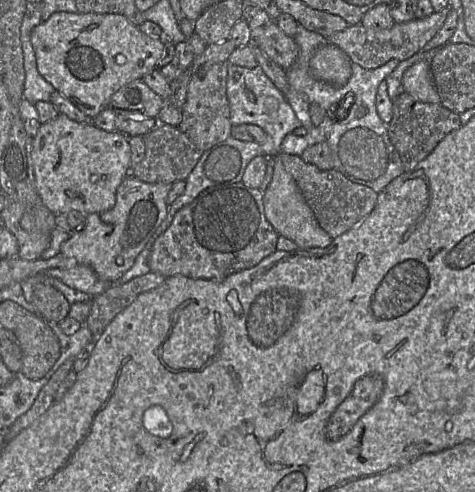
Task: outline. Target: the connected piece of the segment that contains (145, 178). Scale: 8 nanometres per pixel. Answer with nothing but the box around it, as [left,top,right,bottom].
[129,123,204,184]

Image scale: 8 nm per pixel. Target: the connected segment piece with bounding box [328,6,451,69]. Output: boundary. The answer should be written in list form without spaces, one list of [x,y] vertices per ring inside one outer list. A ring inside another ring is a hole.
[[[447,6],[423,18],[414,18],[404,23],[394,23],[387,29],[373,29],[361,23],[350,25],[346,29],[332,34],[328,39],[330,43],[341,48],[349,56],[352,63],[366,69],[375,69],[392,59],[404,61],[420,52],[440,30],[450,9],[451,7]]]

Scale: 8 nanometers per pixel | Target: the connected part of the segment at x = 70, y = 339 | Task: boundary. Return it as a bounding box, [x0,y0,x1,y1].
[44,322,94,377]

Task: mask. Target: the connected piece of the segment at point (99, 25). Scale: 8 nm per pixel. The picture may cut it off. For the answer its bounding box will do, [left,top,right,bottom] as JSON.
[31,11,165,118]

